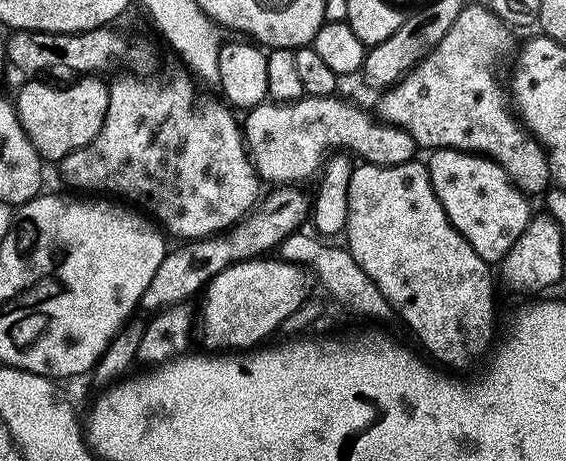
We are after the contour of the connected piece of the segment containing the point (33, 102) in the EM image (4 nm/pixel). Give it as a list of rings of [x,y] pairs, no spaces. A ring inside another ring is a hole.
[[[82,75],[75,85],[66,85],[57,89],[54,85],[45,85],[45,80],[30,79],[18,89],[16,108],[18,118],[32,143],[32,147],[46,163],[57,163],[69,153],[92,143],[104,127],[104,119],[110,102],[109,84],[98,75]]]

